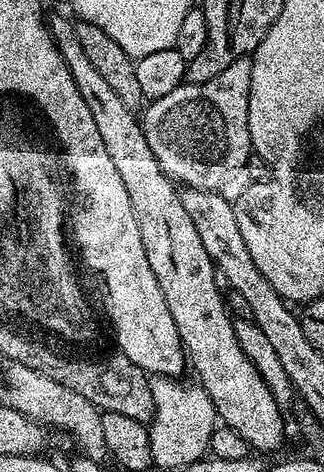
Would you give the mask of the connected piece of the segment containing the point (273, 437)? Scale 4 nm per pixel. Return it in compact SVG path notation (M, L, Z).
M67 17L50 18L49 21L53 43L61 59L65 59L65 67L69 67L69 75L73 75L73 83L77 83L77 91L81 91L81 99L85 99L93 120L97 122L97 131L105 143L105 152L109 159L113 159L113 164L121 174L125 191L129 191L129 203L133 203L133 215L137 215L141 243L145 246L145 259L149 259L149 267L153 267L153 275L157 275L157 284L161 286L161 295L165 295L165 303L169 303L169 315L173 315L173 323L177 323L186 360L190 368L191 365L195 368L195 373L199 376L196 377L198 384L203 386L209 399L213 399L216 418L237 431L237 435L241 435L241 439L245 439L252 450L270 455L274 449L283 445L283 417L279 414L281 402L271 394L265 379L237 343L235 322L214 278L216 265L209 259L209 251L205 251L205 246L197 235L197 227L193 227L193 219L189 219L189 214L181 203L176 182L167 176L161 163L157 163L153 150L149 147L149 139L145 139L145 131L136 110L125 107L125 103L121 103L121 98L113 92L113 87L109 87L104 77L94 70L93 62L85 56L81 42L77 40L75 27L76 22Z

